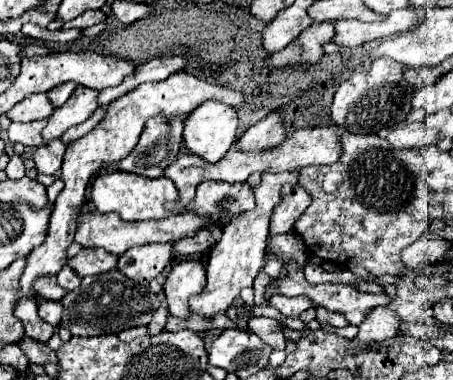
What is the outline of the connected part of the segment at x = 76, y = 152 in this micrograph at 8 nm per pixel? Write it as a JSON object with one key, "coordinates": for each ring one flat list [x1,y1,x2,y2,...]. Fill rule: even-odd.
{"coordinates":[[176,72,170,74,170,78,162,80,162,82,154,82,154,84,140,84,138,88,132,90,132,94,124,94,120,98,116,98,116,102,110,102,106,106,106,114,104,118,96,124,94,130,90,130,86,136,74,140,68,144,66,154,64,154,64,162,62,162,62,170,60,170,60,180,64,182,64,190,58,194,52,216,50,216,50,228,48,228,48,238,44,244,36,246,32,250,32,254,28,254,26,258,26,270,20,278,20,298,22,296,32,296,32,282,40,276,40,274,58,274,60,268,66,264,68,256,66,250,68,246,74,242,74,234,76,234,76,212,82,208,84,204,84,188,88,186,90,178,104,166,116,164,120,160,124,160,132,148,138,142,138,136,144,130,146,120,152,114,164,114,164,116,186,116,190,114,194,108,198,108,200,104,208,102,208,100,218,100,230,106,240,106,244,102,244,94,234,92,230,88,224,86,214,86,208,84,188,72]]}

